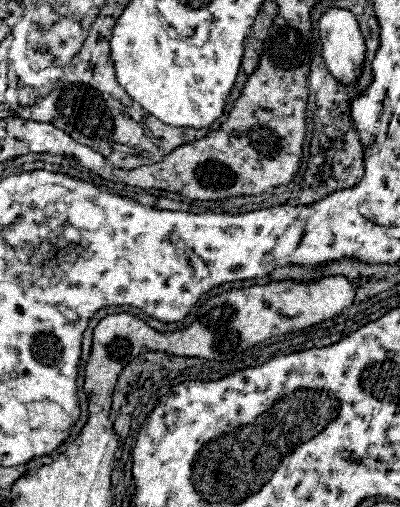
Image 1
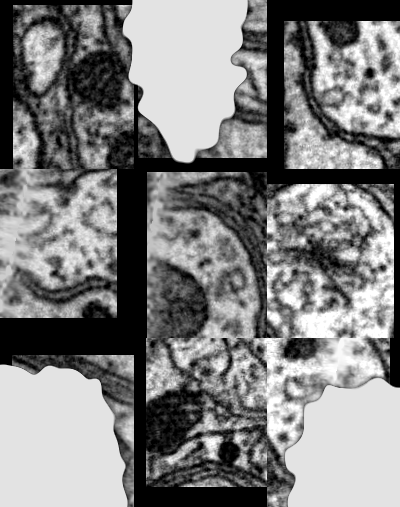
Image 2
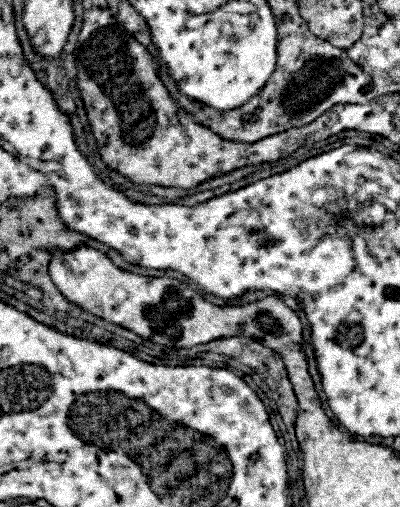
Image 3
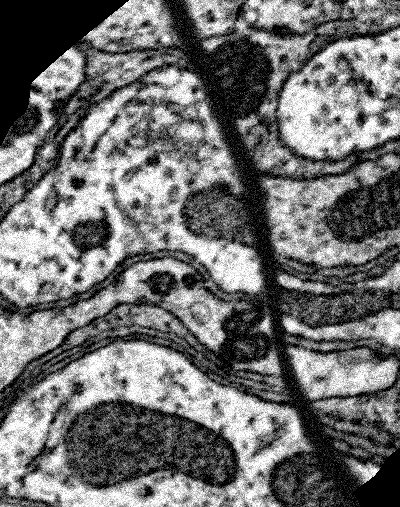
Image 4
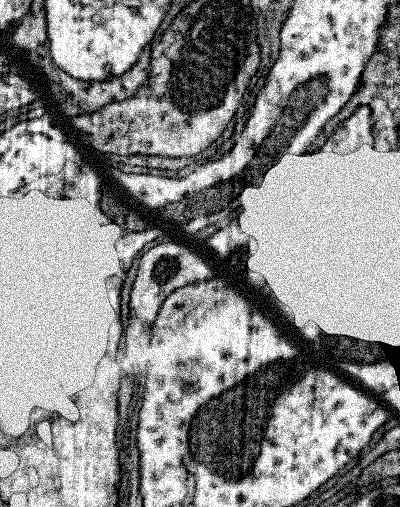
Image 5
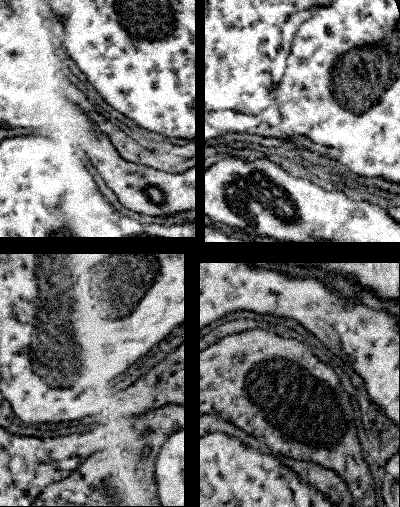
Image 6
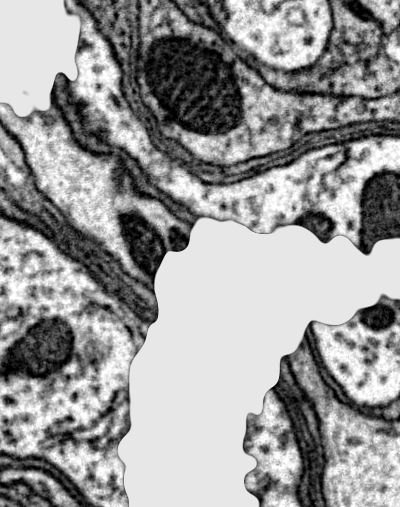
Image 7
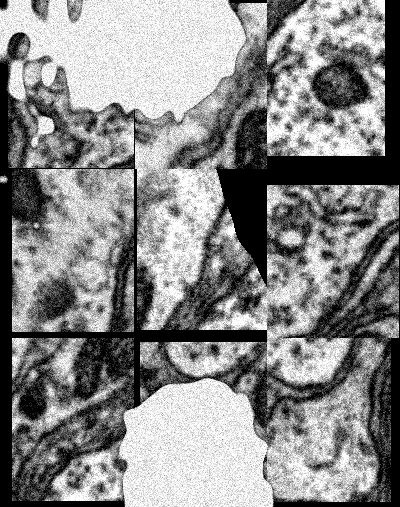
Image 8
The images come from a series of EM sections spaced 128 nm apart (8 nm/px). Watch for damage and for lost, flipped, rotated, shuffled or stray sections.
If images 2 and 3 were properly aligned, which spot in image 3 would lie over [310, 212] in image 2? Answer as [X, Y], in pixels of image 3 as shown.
[337, 187]

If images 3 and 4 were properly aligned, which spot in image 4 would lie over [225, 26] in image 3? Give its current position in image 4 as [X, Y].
[349, 97]

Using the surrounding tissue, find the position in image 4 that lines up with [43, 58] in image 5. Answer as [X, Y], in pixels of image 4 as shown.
[282, 71]

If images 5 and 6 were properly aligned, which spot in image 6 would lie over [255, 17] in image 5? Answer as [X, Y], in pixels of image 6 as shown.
[360, 416]

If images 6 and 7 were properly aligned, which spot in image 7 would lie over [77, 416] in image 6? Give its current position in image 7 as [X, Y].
[387, 143]

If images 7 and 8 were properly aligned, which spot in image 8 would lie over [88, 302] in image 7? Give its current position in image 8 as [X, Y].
[294, 61]

